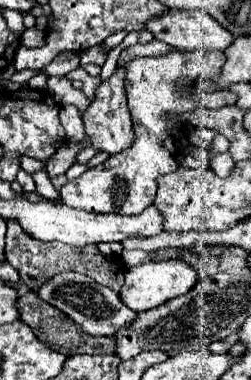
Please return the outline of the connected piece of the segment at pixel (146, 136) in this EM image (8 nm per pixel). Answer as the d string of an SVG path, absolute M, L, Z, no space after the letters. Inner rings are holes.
M172 52L164 56L140 56L126 62L124 68L124 94L128 100L128 110L134 124L134 142L130 148L110 156L104 164L86 170L80 178L62 186L62 202L70 208L86 212L116 212L116 214L140 214L148 208L158 190L158 176L174 172L180 168L176 154L164 148L164 140L170 138L170 130L182 126L176 116L194 112L200 108L200 100L192 96L186 86L178 86L180 80L194 84L204 78L218 78L222 64L226 62L224 52Z

